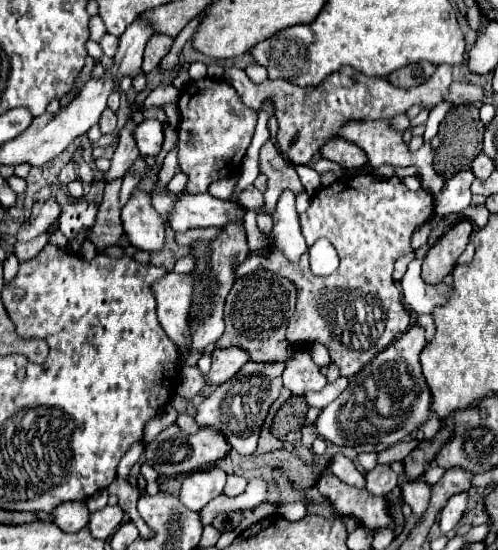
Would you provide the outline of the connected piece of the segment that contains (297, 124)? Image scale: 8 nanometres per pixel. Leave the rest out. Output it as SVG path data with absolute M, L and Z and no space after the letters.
M438 65L434 75L426 83L410 89L398 89L390 85L384 77L368 77L350 67L342 67L330 77L326 77L326 81L318 85L318 89L304 89L298 85L290 85L288 81L282 79L276 81L266 79L264 83L256 85L238 67L226 69L224 79L236 89L240 101L254 111L260 111L268 99L274 107L274 117L278 119L278 135L276 135L278 149L286 159L298 165L312 165L312 155L320 151L322 141L330 141L336 129L340 129L346 121L354 119L374 121L382 117L392 119L394 115L406 113L414 103L422 103L424 107L432 109L448 93L448 87L452 83L452 67Z

